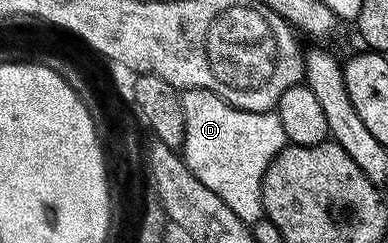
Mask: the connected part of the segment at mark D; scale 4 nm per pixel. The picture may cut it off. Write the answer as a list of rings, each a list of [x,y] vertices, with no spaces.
[[[189,88],[182,93],[185,110],[185,142],[181,159],[213,194],[217,194],[245,223],[254,225],[264,215],[261,193],[263,175],[275,155],[288,143],[274,111],[246,112],[228,104],[218,92]]]

